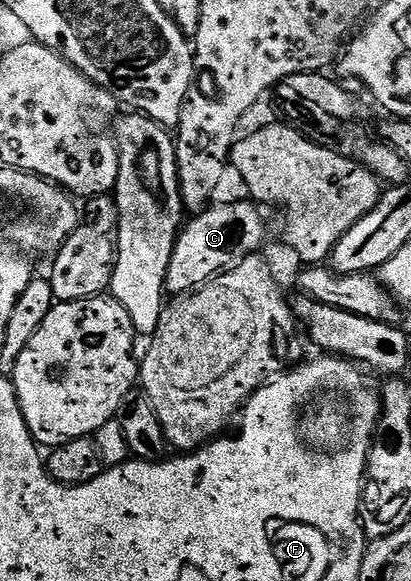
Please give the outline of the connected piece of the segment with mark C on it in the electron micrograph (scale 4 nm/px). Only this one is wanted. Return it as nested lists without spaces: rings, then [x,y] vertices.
[[[215,202],[197,212],[191,218],[194,220],[191,223],[189,220],[183,226],[166,274],[166,291],[171,296],[197,291],[203,283],[213,279],[215,275],[259,250],[258,246],[266,239],[266,223],[258,212],[261,210],[253,202],[245,202]]]

